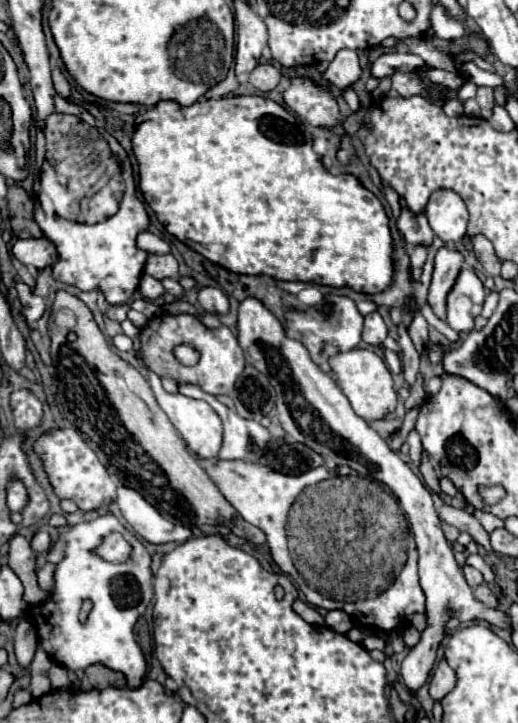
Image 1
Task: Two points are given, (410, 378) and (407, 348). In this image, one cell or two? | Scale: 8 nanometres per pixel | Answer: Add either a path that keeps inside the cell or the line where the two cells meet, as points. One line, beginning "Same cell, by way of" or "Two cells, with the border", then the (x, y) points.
Same cell, by way of (407, 363)

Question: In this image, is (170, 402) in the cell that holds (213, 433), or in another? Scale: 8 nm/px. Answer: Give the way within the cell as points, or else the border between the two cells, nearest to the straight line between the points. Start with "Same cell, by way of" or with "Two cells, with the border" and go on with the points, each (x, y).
Same cell, by way of (185, 410)

